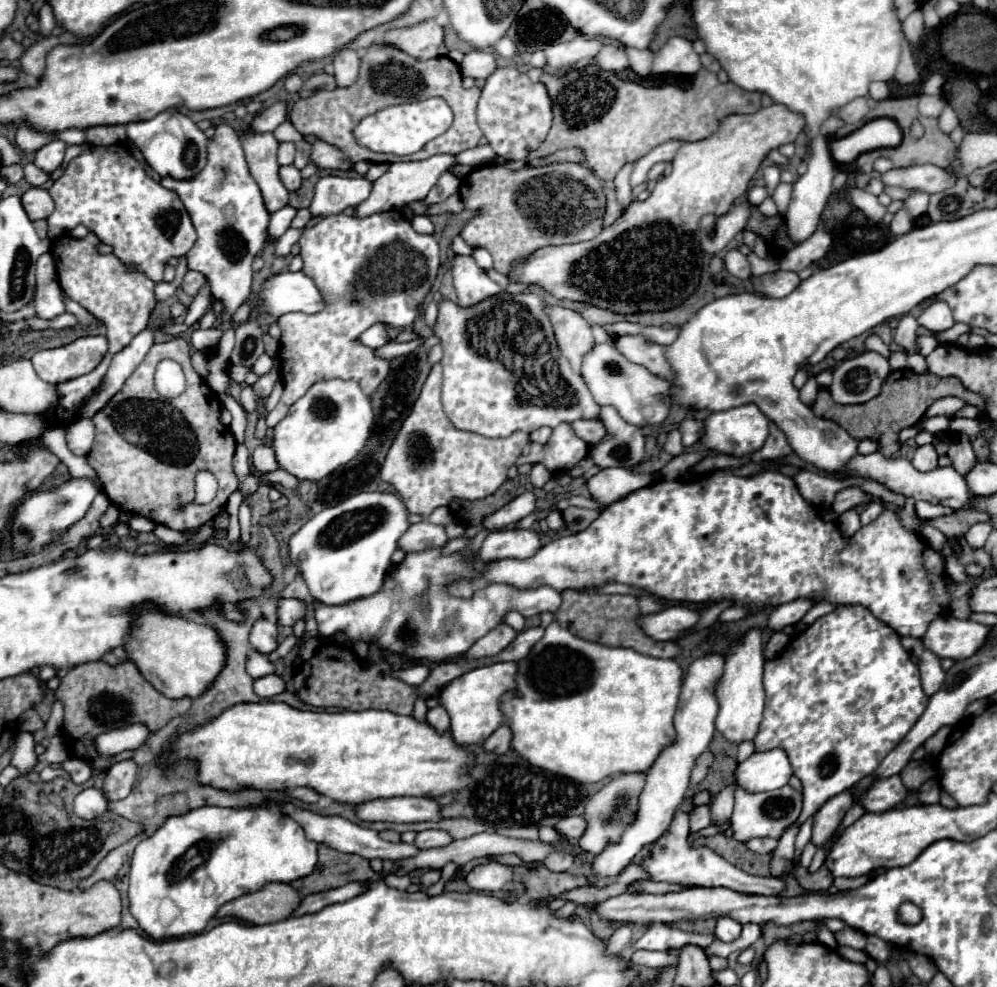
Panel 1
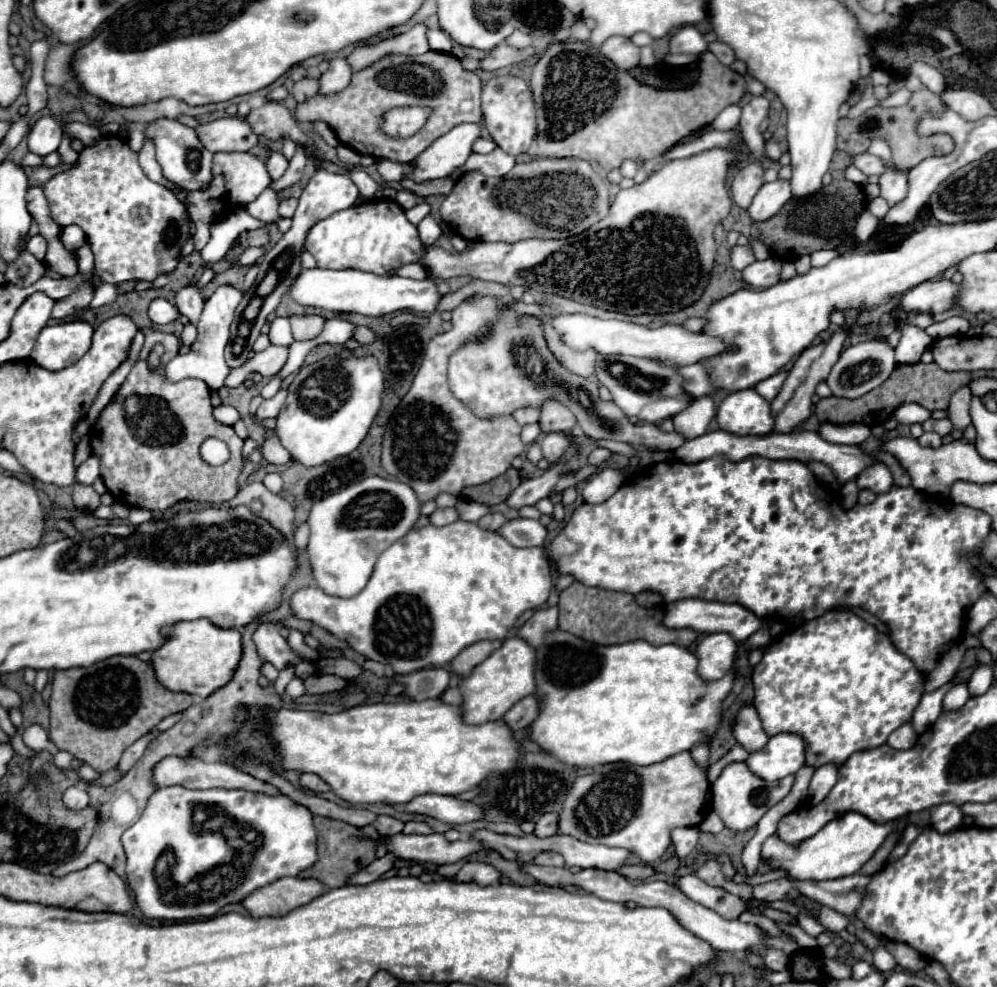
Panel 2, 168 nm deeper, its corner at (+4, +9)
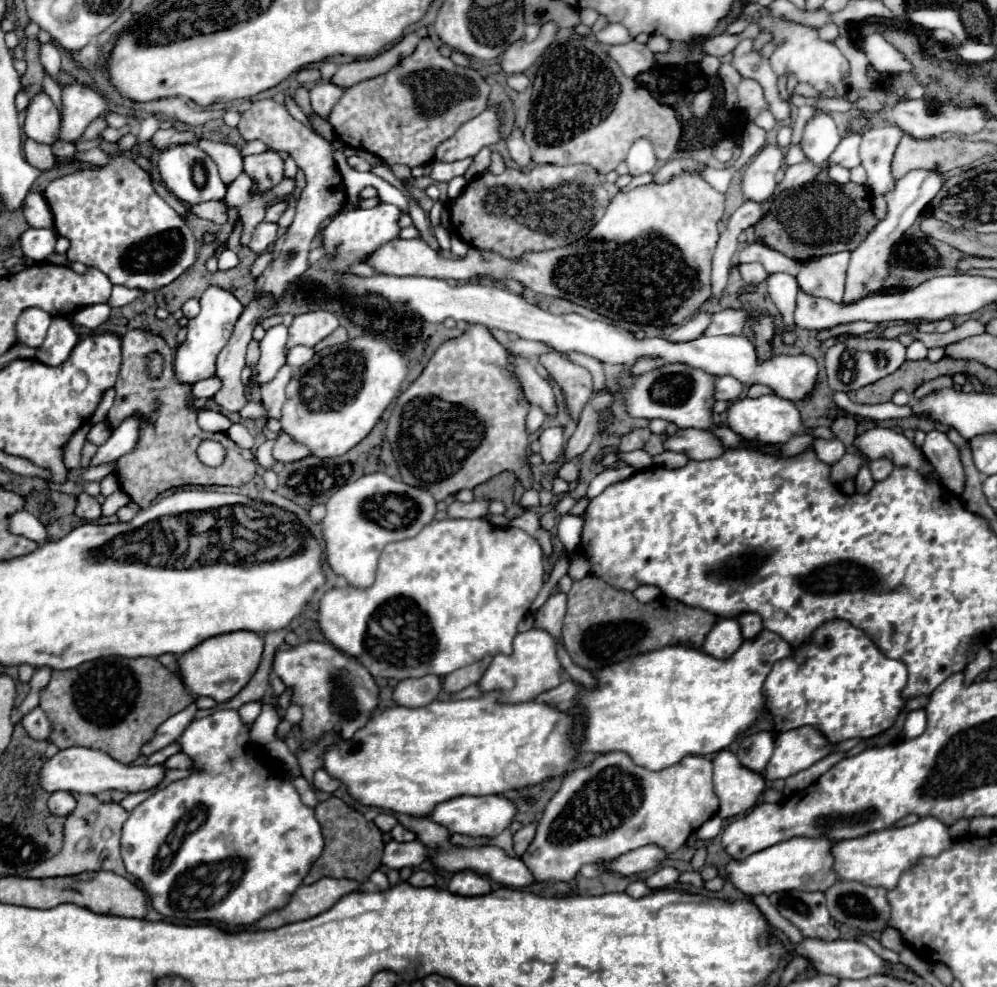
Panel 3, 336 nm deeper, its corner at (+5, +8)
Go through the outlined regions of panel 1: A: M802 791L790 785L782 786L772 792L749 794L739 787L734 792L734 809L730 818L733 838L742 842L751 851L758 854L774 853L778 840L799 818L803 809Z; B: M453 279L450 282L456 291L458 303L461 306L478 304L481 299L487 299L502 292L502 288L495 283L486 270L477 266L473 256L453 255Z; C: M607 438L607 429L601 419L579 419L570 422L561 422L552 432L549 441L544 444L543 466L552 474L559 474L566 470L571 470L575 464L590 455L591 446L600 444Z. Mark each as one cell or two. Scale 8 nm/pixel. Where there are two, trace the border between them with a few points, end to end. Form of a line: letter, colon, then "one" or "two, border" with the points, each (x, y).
A: two, border (777, 841), (773, 837), (763, 836), (751, 837), (744, 843)
B: one
C: two, border (571, 423), (572, 429), (591, 445)

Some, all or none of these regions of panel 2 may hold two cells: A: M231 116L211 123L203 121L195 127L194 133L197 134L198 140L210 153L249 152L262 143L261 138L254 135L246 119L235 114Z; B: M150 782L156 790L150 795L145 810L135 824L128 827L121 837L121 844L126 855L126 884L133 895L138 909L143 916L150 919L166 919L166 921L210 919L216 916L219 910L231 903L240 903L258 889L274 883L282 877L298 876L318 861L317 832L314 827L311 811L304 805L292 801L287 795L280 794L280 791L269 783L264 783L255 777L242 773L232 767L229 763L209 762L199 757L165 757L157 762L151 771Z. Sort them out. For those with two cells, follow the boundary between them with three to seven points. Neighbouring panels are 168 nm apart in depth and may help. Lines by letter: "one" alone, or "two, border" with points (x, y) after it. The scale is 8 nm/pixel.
A: one
B: two, border (156, 788), (169, 785), (193, 789), (219, 786), (279, 794)

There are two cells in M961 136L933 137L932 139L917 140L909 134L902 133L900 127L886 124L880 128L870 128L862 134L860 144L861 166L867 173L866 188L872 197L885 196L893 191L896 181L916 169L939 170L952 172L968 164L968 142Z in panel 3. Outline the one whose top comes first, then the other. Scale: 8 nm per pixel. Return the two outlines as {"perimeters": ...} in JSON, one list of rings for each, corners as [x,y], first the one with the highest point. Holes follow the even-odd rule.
{"perimeters":[[[[891,123],[870,128],[862,134],[859,154],[861,166],[865,168],[868,178],[865,185],[872,197],[885,196],[896,186],[891,162],[901,135],[900,127]]],[[[902,133],[893,154],[891,172],[895,180],[916,169],[952,172],[968,164],[968,142],[961,136],[917,140]]]]}

